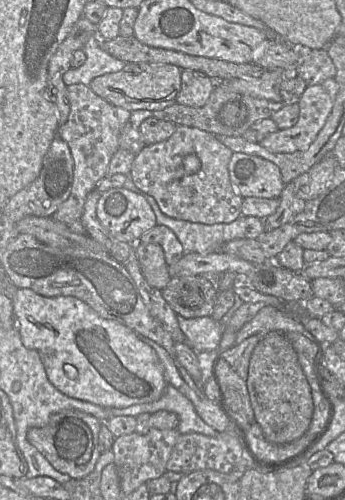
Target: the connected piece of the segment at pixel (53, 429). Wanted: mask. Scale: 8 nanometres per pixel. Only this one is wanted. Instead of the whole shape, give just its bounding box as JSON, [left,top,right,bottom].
[27,409,103,479]

